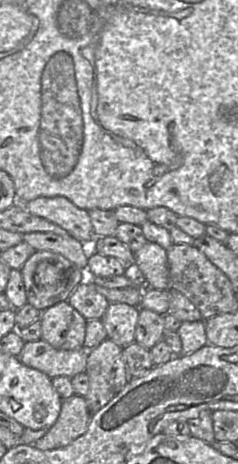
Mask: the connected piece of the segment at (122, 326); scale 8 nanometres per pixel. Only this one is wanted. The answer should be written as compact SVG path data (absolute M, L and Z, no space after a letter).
M112 302L101 320L107 337L122 348L135 341L135 331L140 307L127 303Z

